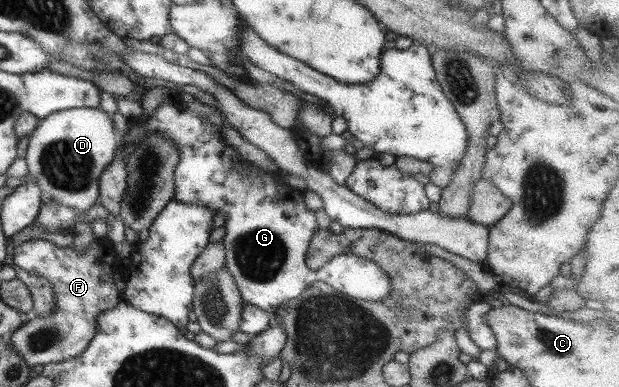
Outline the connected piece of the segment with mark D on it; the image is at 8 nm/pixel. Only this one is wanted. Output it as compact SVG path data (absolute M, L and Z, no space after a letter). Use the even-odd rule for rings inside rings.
M100 107L55 111L38 120L28 136L26 175L41 189L43 199L56 200L81 214L97 201L99 177L114 159L118 142L112 120Z

